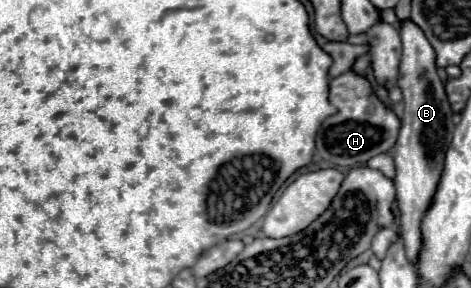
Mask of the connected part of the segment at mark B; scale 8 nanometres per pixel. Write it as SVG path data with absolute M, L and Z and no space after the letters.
M404 20L400 24L402 36L402 60L398 86L404 94L404 118L396 146L392 148L392 158L396 162L396 198L400 210L398 232L404 242L406 256L412 264L418 262L418 252L422 248L422 232L420 222L426 210L432 204L432 198L438 190L438 182L444 168L444 156L450 146L450 138L454 134L452 108L444 92L444 84L436 72L436 54L420 26L412 20Z

